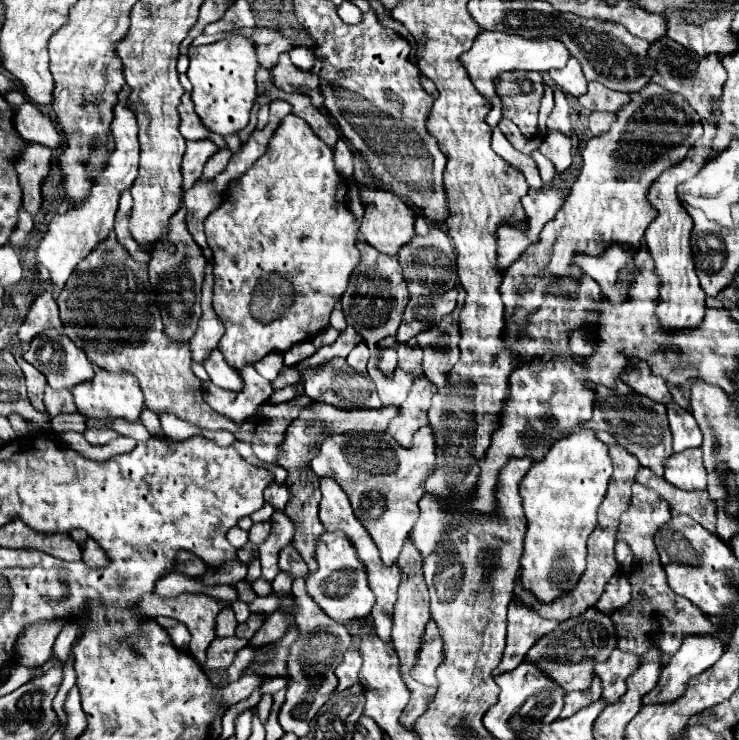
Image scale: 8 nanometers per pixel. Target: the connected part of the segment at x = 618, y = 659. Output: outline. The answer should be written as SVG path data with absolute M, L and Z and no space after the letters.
M613 650L607 660L603 660L601 664L597 664L597 668L593 668L593 674L603 684L601 698L605 702L613 704L625 694L625 688L627 688L625 680L637 668L637 664L639 664L637 656L633 656L629 652Z

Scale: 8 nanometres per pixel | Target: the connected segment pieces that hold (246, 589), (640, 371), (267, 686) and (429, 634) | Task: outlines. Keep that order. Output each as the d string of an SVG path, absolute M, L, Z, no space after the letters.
M239 582L235 586L235 590L237 590L237 600L241 600L241 602L251 602L255 598L255 592L249 586L249 582Z
M633 360L633 364L629 364L629 372L625 372L623 382L629 384L637 394L643 394L655 402L671 402L669 386L659 376L653 376L653 372L649 372L649 364L643 360Z
M265 678L263 684L261 684L261 692L263 694L275 694L275 692L279 692L285 686L287 686L285 678Z
M429 620L421 650L419 650L419 658L413 666L413 678L425 686L437 686L435 670L441 662L443 662L443 640L441 640L437 624Z

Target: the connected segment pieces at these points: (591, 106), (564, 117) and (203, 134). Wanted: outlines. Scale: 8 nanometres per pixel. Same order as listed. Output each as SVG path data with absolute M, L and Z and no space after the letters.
M589 82L587 94L579 96L579 104L587 110L599 110L599 112L617 112L625 102L629 100L627 94L613 92L597 82Z
M555 86L555 108L551 112L551 116L547 118L547 132L561 132L567 138L573 136L573 128L571 128L571 112L569 112L569 102L565 98L565 94Z
M183 94L177 112L179 112L179 118L181 118L179 132L185 140L205 140L209 136L207 128L203 128L199 116L193 110L193 102L191 102L189 94Z

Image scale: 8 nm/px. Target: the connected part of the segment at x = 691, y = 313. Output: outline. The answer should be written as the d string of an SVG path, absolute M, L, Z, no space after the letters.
M697 146L693 148L695 152L691 156L695 158L687 158L685 162L677 164L675 168L665 170L659 180L651 186L649 190L649 202L653 204L653 208L659 210L657 218L653 220L653 224L647 228L645 234L645 244L649 248L649 254L653 258L655 264L655 272L659 278L659 304L657 304L657 322L661 330L689 330L689 328L697 328L705 316L705 292L699 286L699 278L695 274L693 268L693 254L691 254L691 244L689 244L689 236L691 236L691 228L693 228L693 220L689 218L689 214L685 212L685 208L681 206L675 188L693 178L705 162L701 162L701 158L707 158L707 154L711 152L709 146Z

